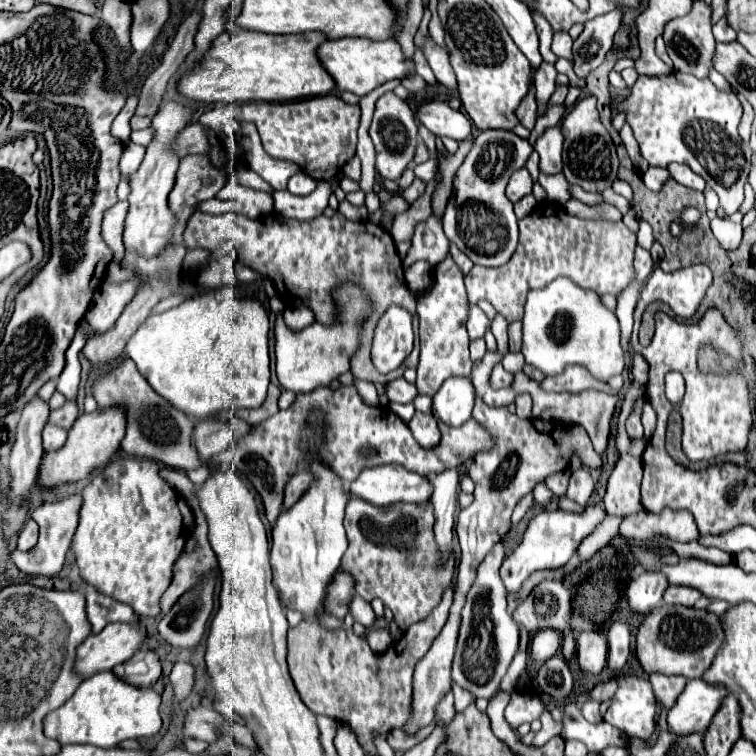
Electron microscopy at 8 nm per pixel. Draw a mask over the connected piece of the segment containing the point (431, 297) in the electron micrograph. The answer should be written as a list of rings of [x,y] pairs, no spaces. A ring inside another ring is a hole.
[[[450,253],[444,261],[434,267],[432,287],[418,295],[418,317],[420,317],[420,363],[418,363],[418,379],[416,387],[422,395],[434,397],[436,391],[448,377],[464,375],[468,377],[472,371],[472,361],[468,355],[468,297],[464,289],[464,275],[460,267],[452,261]]]

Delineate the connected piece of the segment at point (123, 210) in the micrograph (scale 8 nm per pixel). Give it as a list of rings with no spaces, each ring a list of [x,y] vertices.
[[[120,201],[114,207],[110,207],[104,215],[102,223],[102,237],[108,243],[108,247],[114,251],[114,261],[122,261],[124,257],[124,245],[120,235],[124,233],[124,219],[128,215],[128,203]]]

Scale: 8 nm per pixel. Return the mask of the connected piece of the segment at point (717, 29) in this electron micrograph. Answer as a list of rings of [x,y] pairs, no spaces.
[[[722,17],[716,25],[714,25],[714,37],[716,37],[716,43],[730,43],[736,39],[736,31],[732,27],[728,27],[726,19]]]

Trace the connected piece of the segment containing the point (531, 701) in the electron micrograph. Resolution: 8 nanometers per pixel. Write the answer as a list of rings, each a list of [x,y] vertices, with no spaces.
[[[512,693],[512,699],[506,707],[506,721],[516,729],[522,723],[532,723],[534,719],[540,719],[540,715],[546,711],[540,697]]]

